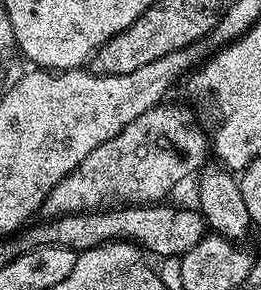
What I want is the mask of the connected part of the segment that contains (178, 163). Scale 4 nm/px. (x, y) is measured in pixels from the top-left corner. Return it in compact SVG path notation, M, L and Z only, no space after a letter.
M170 104L152 106L140 119L132 119L120 135L108 139L108 143L100 143L88 159L48 191L41 212L52 218L102 211L110 206L158 203L169 198L166 196L181 181L193 178L207 164L208 137L186 110Z

